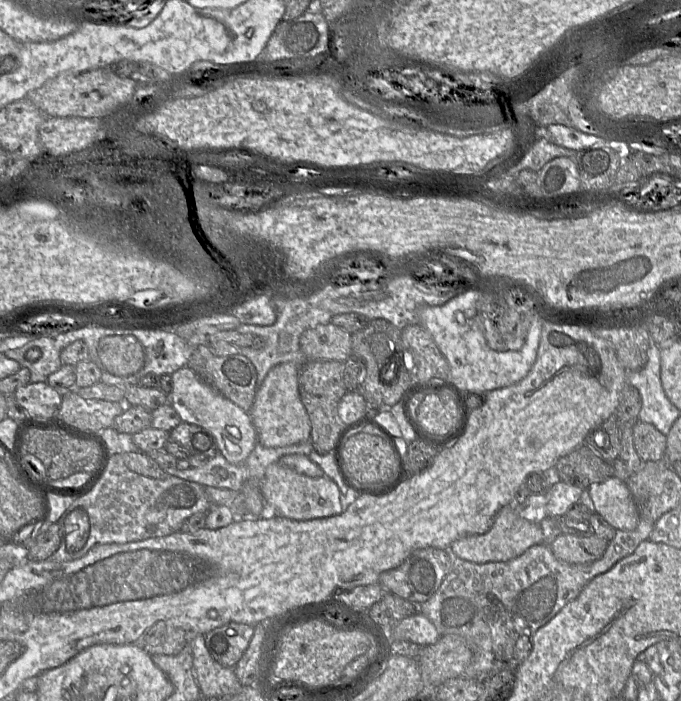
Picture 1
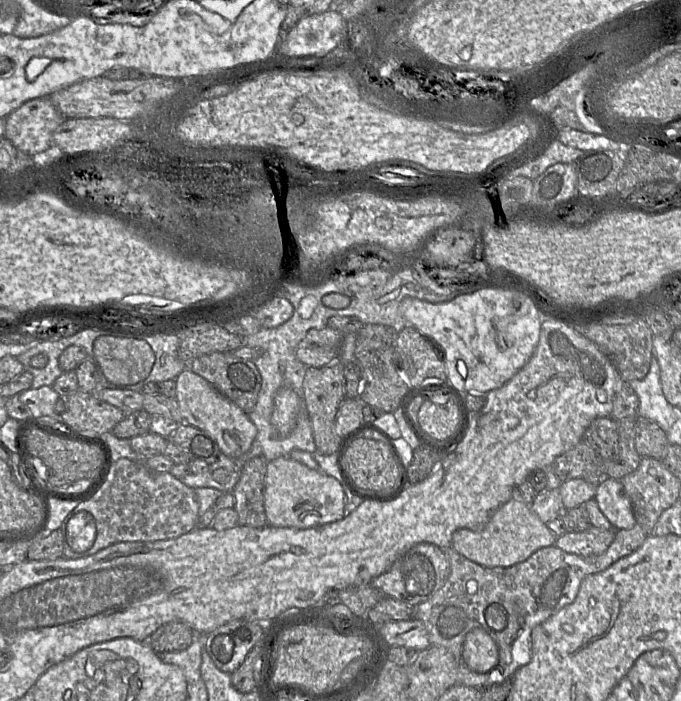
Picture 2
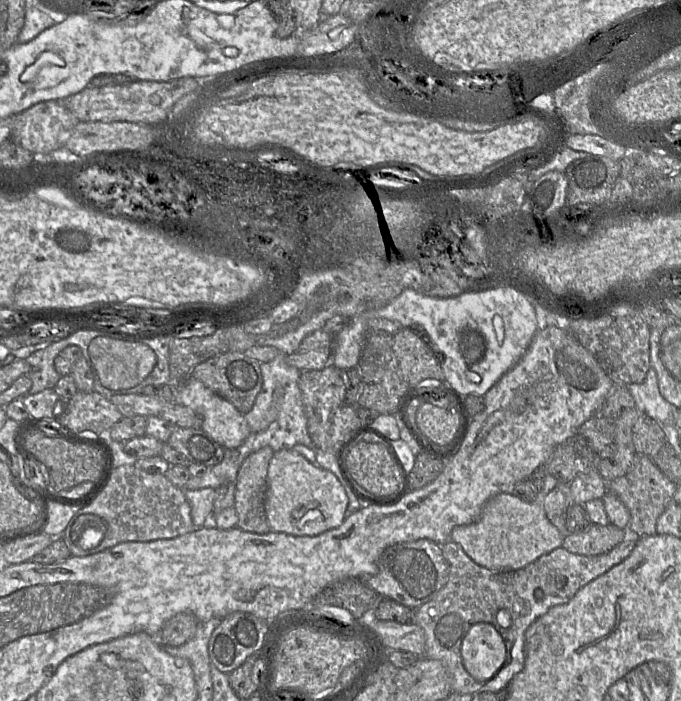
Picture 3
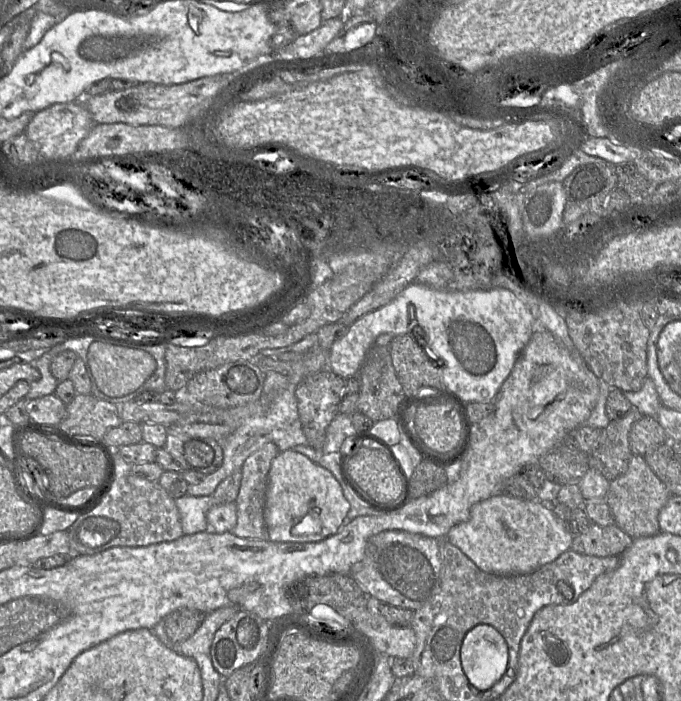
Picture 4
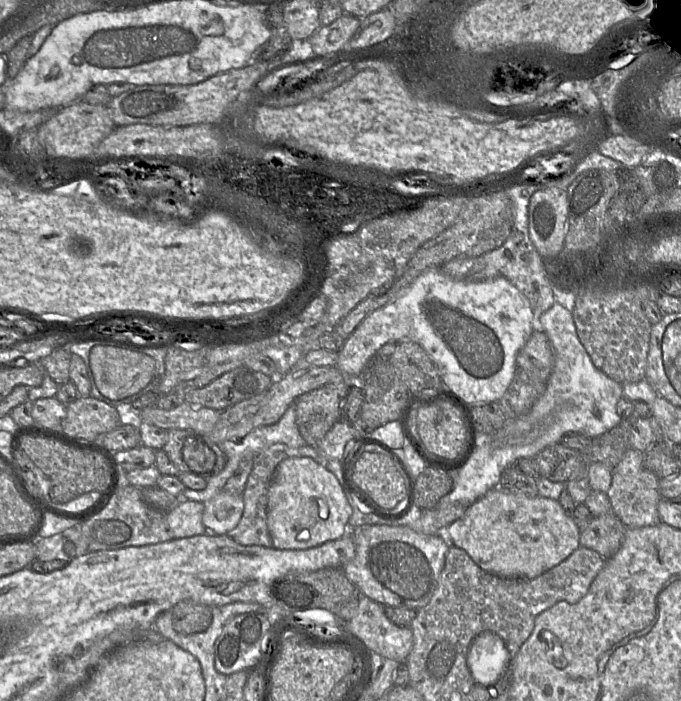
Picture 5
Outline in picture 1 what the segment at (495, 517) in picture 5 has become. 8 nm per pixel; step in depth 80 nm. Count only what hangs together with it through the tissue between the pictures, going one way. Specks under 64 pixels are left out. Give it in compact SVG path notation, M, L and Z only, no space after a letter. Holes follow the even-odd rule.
M511 504L499 511L486 533L459 538L450 546L450 552L463 560L478 564L505 562L520 556L529 547L543 543L544 536L540 525L522 518L515 510L514 504Z

